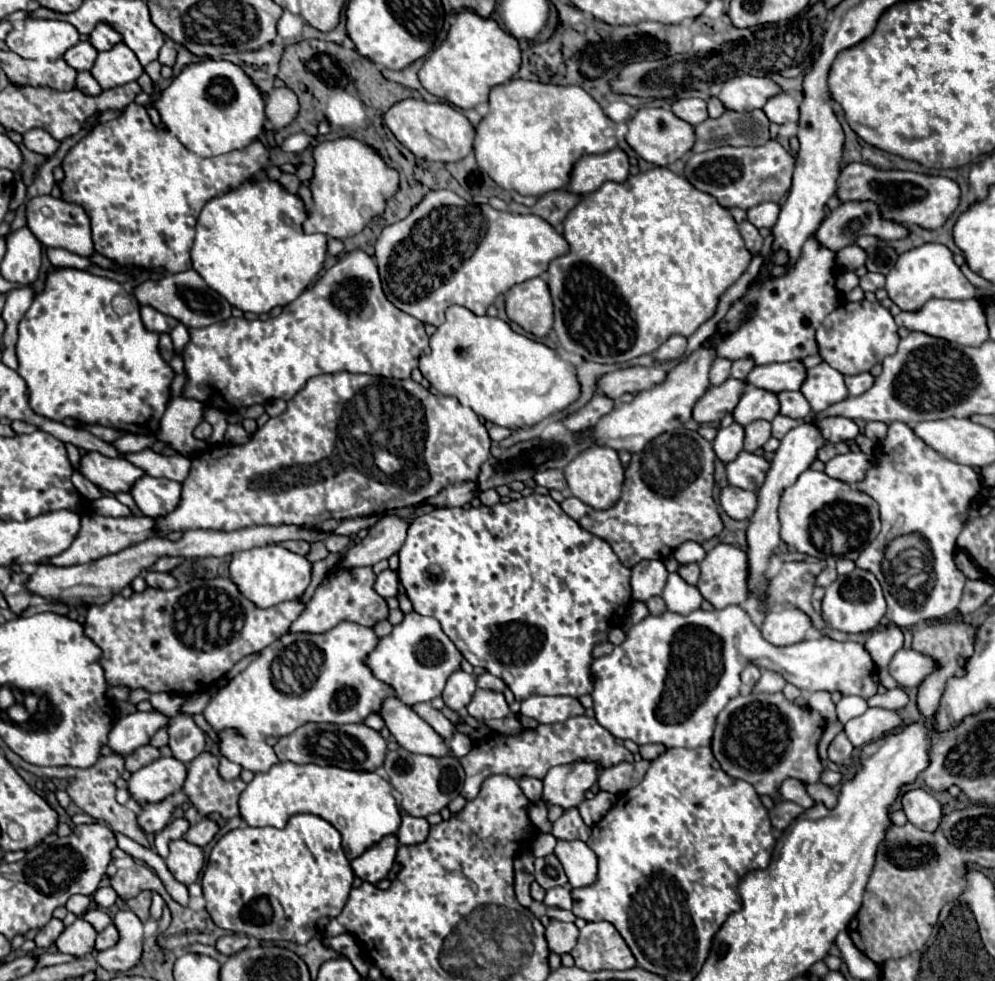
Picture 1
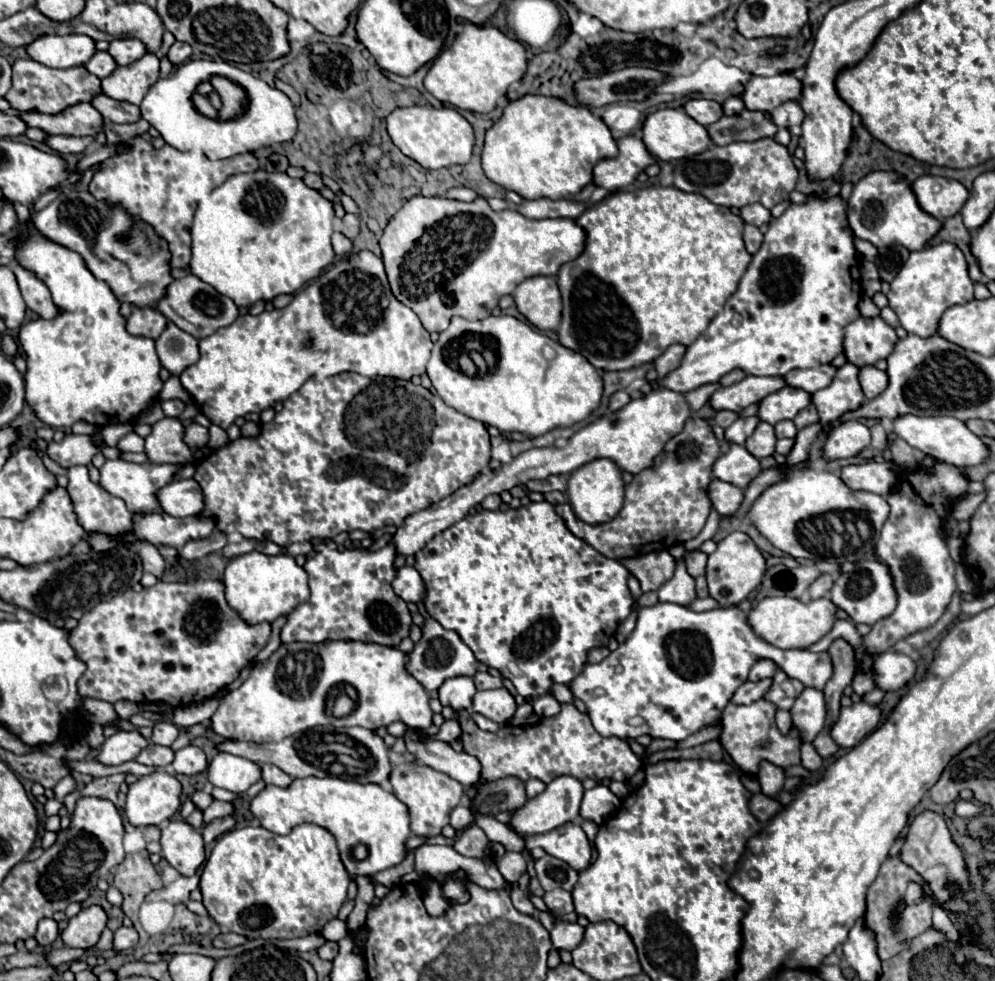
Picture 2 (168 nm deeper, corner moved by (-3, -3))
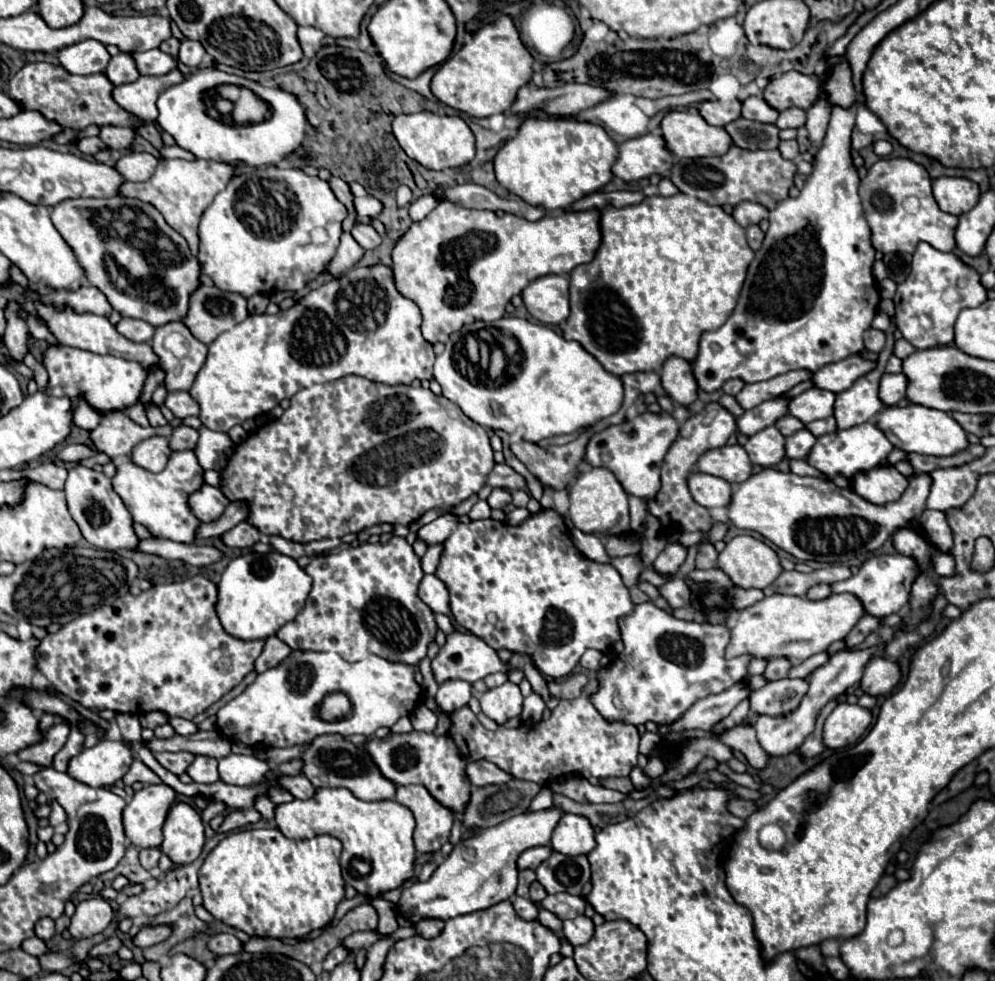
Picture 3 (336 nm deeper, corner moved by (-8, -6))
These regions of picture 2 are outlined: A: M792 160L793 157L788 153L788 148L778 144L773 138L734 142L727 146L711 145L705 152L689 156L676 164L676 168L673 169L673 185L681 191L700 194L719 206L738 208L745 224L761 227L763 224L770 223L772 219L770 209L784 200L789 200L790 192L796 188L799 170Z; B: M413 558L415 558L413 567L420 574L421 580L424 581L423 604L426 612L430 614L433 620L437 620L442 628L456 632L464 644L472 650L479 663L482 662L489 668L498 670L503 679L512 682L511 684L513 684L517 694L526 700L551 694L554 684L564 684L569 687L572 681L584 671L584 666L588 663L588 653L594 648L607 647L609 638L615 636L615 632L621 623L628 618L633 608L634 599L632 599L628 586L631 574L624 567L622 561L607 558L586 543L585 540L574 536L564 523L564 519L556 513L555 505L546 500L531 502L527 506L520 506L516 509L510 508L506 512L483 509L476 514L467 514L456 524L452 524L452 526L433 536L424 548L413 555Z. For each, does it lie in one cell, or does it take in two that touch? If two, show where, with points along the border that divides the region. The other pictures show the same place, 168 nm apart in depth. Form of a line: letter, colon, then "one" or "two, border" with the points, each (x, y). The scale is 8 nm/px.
A: two, border (740, 209), (744, 205), (755, 202), (762, 203), (769, 209)
B: one

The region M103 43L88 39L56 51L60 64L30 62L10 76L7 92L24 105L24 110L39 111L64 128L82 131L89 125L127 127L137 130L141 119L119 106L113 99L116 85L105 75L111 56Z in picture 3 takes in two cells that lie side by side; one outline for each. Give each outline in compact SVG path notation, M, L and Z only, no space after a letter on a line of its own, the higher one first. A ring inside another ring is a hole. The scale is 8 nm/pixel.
M88 39L56 51L60 65L75 75L105 73L111 56L103 43Z
M30 62L10 76L7 92L12 99L24 105L24 110L39 111L47 119L74 131L82 131L94 124L137 130L142 124L141 119L113 99L115 86L104 73L75 75L60 64Z

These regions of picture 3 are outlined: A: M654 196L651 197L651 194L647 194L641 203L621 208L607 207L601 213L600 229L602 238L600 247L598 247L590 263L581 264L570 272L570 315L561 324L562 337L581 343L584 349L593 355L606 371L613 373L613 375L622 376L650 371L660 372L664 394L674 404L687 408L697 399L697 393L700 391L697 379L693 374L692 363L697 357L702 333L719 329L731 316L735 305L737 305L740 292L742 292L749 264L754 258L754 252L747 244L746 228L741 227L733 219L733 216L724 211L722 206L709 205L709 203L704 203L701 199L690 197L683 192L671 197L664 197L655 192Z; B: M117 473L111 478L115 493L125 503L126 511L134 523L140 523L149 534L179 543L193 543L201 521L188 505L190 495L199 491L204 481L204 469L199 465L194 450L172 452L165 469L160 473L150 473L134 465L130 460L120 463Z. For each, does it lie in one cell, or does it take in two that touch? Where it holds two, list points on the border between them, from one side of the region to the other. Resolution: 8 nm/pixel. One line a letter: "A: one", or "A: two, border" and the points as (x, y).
A: two, border (691, 364), (679, 356), (670, 356), (664, 362), (660, 371)
B: one

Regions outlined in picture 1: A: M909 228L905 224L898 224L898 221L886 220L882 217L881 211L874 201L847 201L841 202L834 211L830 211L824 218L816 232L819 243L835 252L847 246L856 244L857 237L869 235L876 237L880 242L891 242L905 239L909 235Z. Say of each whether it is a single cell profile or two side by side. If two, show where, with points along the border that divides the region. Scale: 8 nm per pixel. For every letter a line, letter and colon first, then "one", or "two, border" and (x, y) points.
A: one

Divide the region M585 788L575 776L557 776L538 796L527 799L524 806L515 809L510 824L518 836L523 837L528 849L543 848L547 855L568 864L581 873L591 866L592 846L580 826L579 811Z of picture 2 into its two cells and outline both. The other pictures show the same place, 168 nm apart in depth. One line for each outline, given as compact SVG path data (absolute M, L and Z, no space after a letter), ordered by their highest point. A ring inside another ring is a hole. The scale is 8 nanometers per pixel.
M557 776L546 785L538 796L527 799L524 806L515 809L510 824L518 836L544 834L563 826L564 824L580 822L579 811L582 804L585 788L581 780L575 776Z
M580 822L564 824L544 834L523 837L528 849L543 848L547 855L568 864L569 868L581 873L591 866L592 846L584 834Z

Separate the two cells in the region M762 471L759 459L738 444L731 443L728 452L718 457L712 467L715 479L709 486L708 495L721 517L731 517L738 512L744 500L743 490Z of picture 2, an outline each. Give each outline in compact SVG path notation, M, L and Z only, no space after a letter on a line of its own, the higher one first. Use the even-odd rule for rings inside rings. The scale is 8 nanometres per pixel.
M734 443L730 444L726 454L718 457L712 467L715 479L738 486L742 491L746 490L762 471L759 459L752 456L744 446Z
M718 479L712 480L708 489L708 495L710 496L711 505L716 507L721 517L731 517L736 514L744 500L742 489Z

